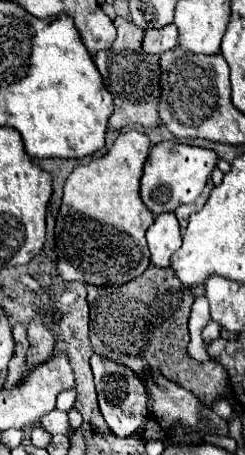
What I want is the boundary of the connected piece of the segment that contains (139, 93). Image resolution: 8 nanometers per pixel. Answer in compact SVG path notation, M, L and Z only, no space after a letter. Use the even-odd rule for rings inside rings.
M116 16L114 26L118 30L118 38L114 40L112 48L98 52L94 56L94 64L96 64L98 72L102 74L102 82L114 98L114 112L112 112L108 124L114 130L122 130L124 126L130 126L130 124L140 124L144 128L156 128L160 124L160 116L156 112L158 96L160 96L160 90L158 90L158 76L160 76L158 56L146 54L142 50L140 42L142 42L144 30L140 26L132 24L130 20L126 20L122 16Z

